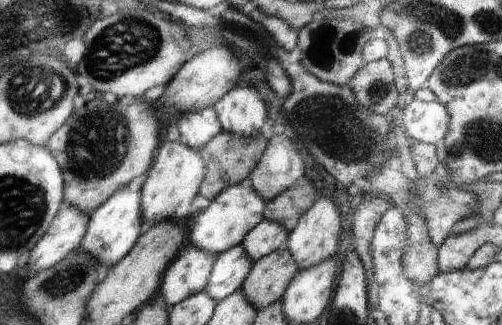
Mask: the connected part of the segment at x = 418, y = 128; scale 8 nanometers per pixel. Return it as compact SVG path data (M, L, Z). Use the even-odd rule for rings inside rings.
M409 97L407 104L400 113L400 125L407 137L412 141L425 142L428 144L441 143L448 130L449 116L447 110L438 100L424 102Z

